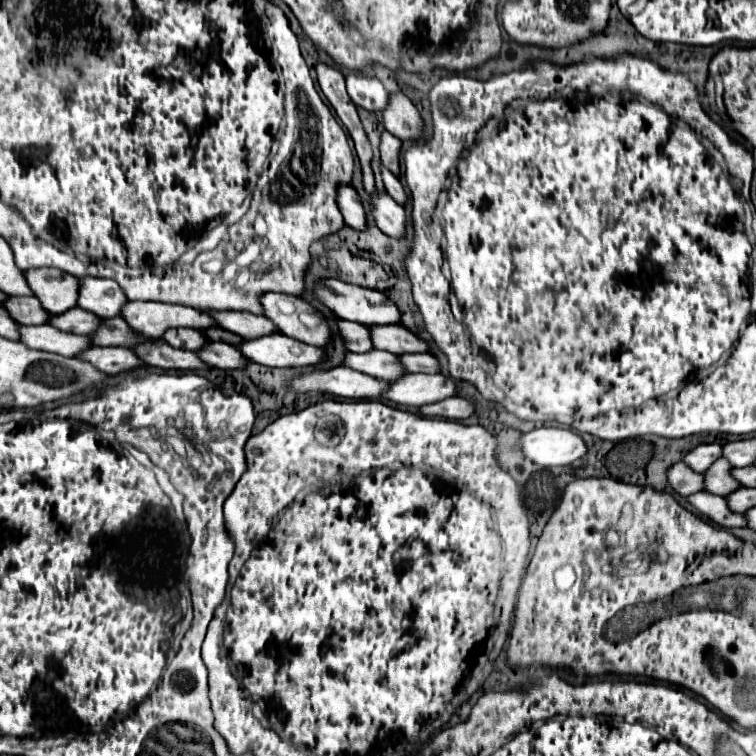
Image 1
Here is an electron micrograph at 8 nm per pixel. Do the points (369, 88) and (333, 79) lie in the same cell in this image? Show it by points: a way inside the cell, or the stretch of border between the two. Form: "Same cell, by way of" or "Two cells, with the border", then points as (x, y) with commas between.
Two cells, with the border (346, 76), (345, 84), (347, 87), (348, 95), (350, 95), (352, 101), (357, 105), (357, 108)

